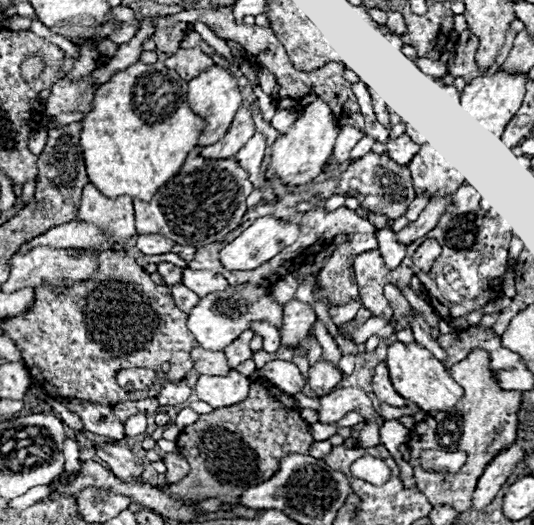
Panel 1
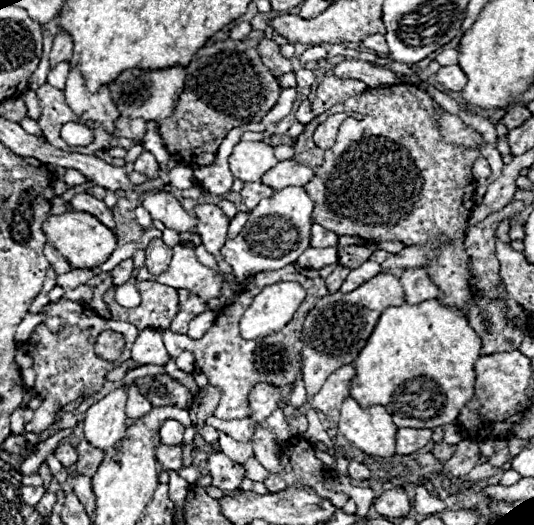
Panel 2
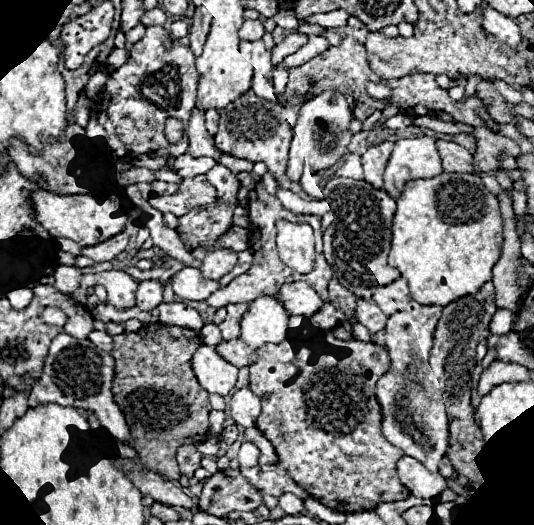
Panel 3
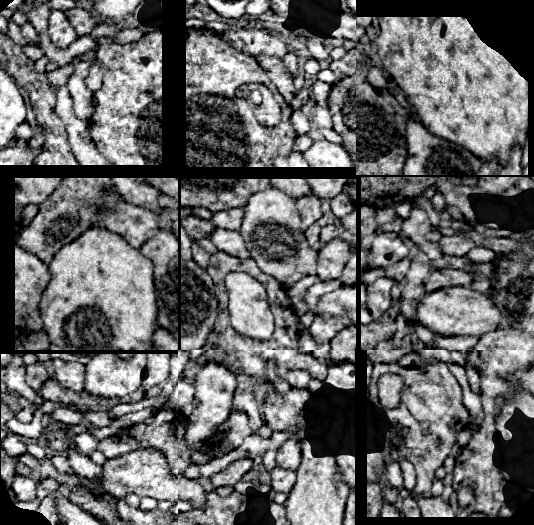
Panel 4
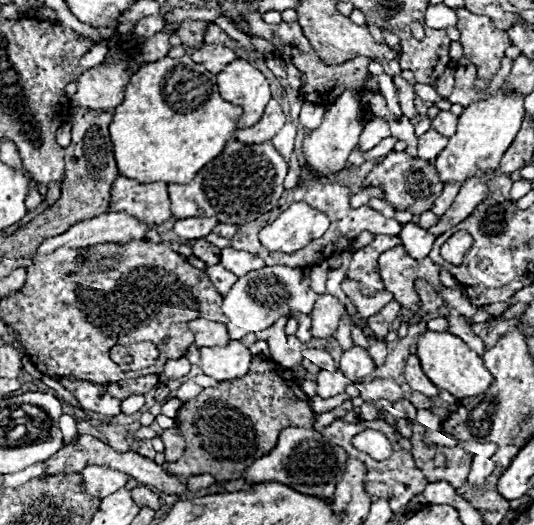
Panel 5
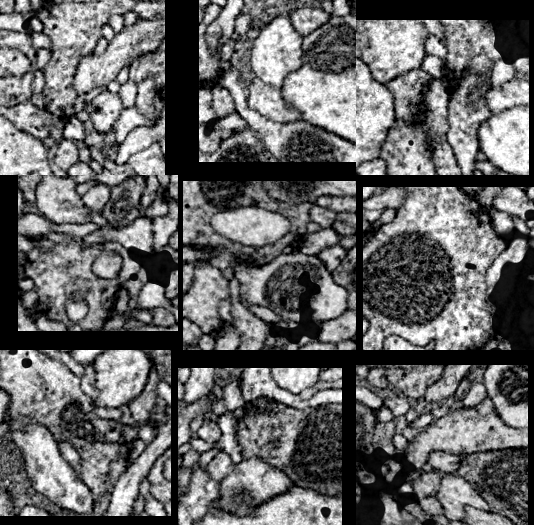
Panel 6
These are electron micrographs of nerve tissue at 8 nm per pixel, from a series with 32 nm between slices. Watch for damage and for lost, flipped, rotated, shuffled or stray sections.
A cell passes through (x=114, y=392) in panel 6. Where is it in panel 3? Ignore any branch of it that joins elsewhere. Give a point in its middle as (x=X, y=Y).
(x=90, y=221)

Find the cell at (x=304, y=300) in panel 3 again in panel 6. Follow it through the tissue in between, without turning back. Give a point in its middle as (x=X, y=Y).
(x=316, y=241)

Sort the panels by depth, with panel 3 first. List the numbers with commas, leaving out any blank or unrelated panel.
3, 1, 5, 4, 2, 6

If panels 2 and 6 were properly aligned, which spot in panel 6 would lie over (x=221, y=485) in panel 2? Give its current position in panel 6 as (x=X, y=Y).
(x=91, y=104)

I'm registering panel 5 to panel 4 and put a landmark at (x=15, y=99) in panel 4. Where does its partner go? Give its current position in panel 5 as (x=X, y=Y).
(x=6, y=219)

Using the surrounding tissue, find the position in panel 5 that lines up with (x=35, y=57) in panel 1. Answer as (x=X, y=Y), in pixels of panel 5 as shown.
(x=65, y=49)

